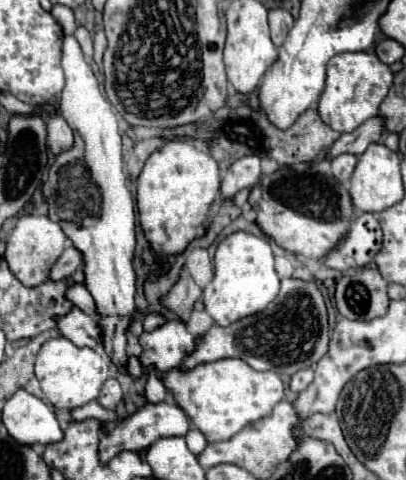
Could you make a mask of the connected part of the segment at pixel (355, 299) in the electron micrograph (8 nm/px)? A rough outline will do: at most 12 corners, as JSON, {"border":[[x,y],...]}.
{"border":[[375,267],[337,279],[335,305],[353,321],[383,317],[387,281]]}

